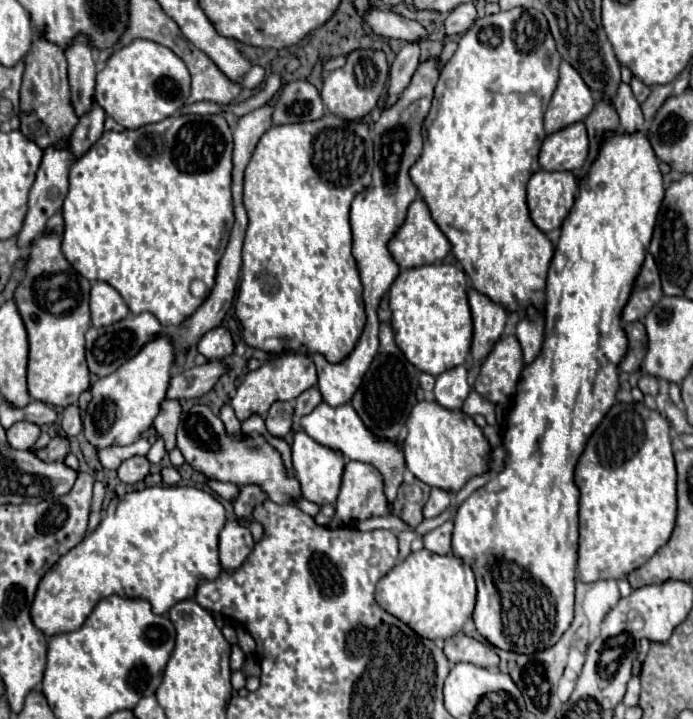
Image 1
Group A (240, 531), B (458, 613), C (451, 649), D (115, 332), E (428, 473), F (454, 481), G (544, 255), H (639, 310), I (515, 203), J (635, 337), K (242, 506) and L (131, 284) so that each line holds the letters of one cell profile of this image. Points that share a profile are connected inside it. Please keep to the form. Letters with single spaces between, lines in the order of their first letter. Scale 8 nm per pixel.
A
B
C
D
E F
G I
H
J
K
L

